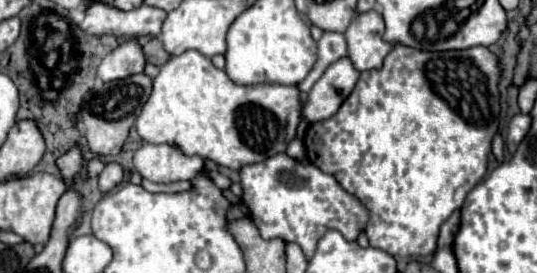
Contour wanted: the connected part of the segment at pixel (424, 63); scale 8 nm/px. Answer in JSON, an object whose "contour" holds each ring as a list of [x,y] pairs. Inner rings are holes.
{"contour":[[[394,46],[392,52],[386,56],[384,66],[380,70],[372,72],[362,72],[356,88],[352,90],[350,98],[344,100],[340,110],[324,120],[316,122],[308,128],[304,144],[308,152],[308,160],[318,166],[322,172],[332,174],[336,182],[350,194],[354,194],[368,210],[370,218],[366,224],[366,234],[370,240],[370,246],[380,248],[392,256],[428,256],[436,252],[436,242],[438,242],[438,232],[440,226],[450,218],[454,210],[458,210],[466,198],[466,194],[484,178],[486,168],[488,168],[488,152],[492,144],[492,136],[498,130],[498,114],[500,114],[500,102],[498,102],[498,82],[500,82],[500,64],[498,58],[484,46],[468,48],[468,50],[452,50],[452,52],[422,52],[414,50],[408,46]]]}

